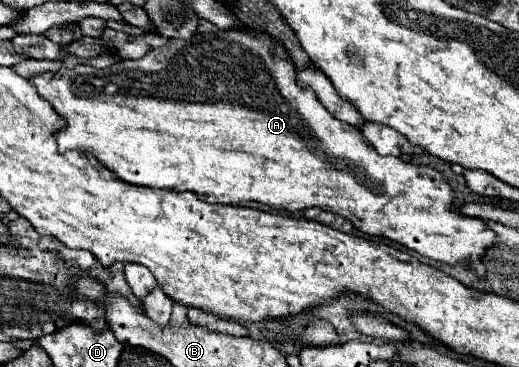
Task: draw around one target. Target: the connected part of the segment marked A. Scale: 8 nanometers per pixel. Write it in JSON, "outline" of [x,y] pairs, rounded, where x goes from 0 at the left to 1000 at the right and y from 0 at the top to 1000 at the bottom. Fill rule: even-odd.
{"outline":[[[424,82],[420,93],[378,93],[366,109],[324,109],[320,125],[289,136],[270,163],[227,163],[224,174],[208,185],[177,185],[170,174],[150,174],[143,185],[119,180],[108,196],[81,196],[58,213],[58,223],[69,234],[73,256],[96,278],[96,289],[108,300],[108,311],[127,332],[123,349],[116,349],[104,371],[116,409],[158,409],[177,420],[193,447],[200,447],[208,463],[216,463],[231,490],[258,501],[258,507],[285,507],[285,512],[312,512],[331,523],[374,523],[385,545],[401,556],[462,556],[470,545],[497,545],[505,556],[520,556],[528,567],[547,572],[590,572],[597,561],[628,567],[636,578],[659,583],[671,594],[690,627],[717,638],[717,643],[744,643],[767,665],[778,665],[782,676],[805,687],[809,698],[859,714],[859,719],[898,719],[909,730],[909,741],[921,757],[936,757],[936,714],[933,692],[944,670],[956,659],[956,632],[929,599],[929,594],[906,594],[894,589],[882,561],[875,556],[875,518],[855,490],[855,480],[829,458],[829,452],[802,452],[790,441],[775,441],[767,425],[732,425],[713,387],[694,365],[690,349],[644,322],[601,245],[582,245],[570,229],[570,185],[563,163],[555,158],[547,125],[532,114],[520,98],[509,98],[501,87],[459,87],[459,82]]]}

